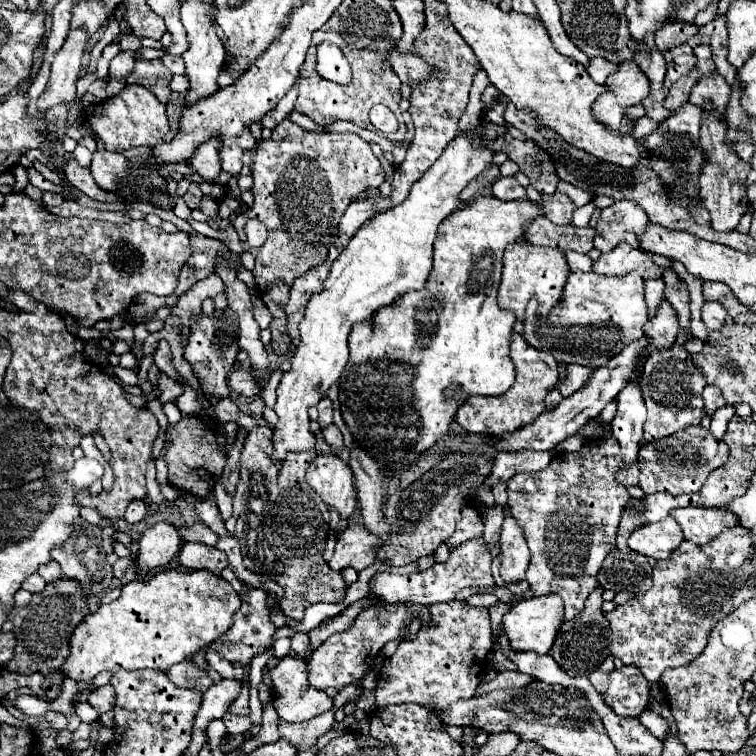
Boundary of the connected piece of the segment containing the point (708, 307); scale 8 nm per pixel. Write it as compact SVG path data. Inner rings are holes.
M706 301L702 307L702 321L708 331L718 331L724 327L726 309L718 301Z

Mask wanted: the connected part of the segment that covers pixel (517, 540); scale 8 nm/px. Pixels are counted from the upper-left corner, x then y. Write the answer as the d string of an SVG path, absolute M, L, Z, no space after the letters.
M510 515L504 519L504 527L500 535L500 557L502 557L500 575L504 583L518 583L526 579L530 549L526 545L520 525Z

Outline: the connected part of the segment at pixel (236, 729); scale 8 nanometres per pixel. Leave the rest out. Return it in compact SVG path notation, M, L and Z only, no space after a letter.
M228 713L228 715L224 715L222 721L224 721L224 725L226 725L230 735L238 735L238 733L242 735L244 731L252 729L252 719L250 717L238 717L238 715Z

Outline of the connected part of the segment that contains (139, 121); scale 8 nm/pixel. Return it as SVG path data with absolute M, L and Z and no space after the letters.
M124 87L118 95L106 99L106 103L90 105L82 113L84 125L104 141L106 151L124 153L132 147L154 147L164 141L170 125L166 119L166 107L144 87Z

